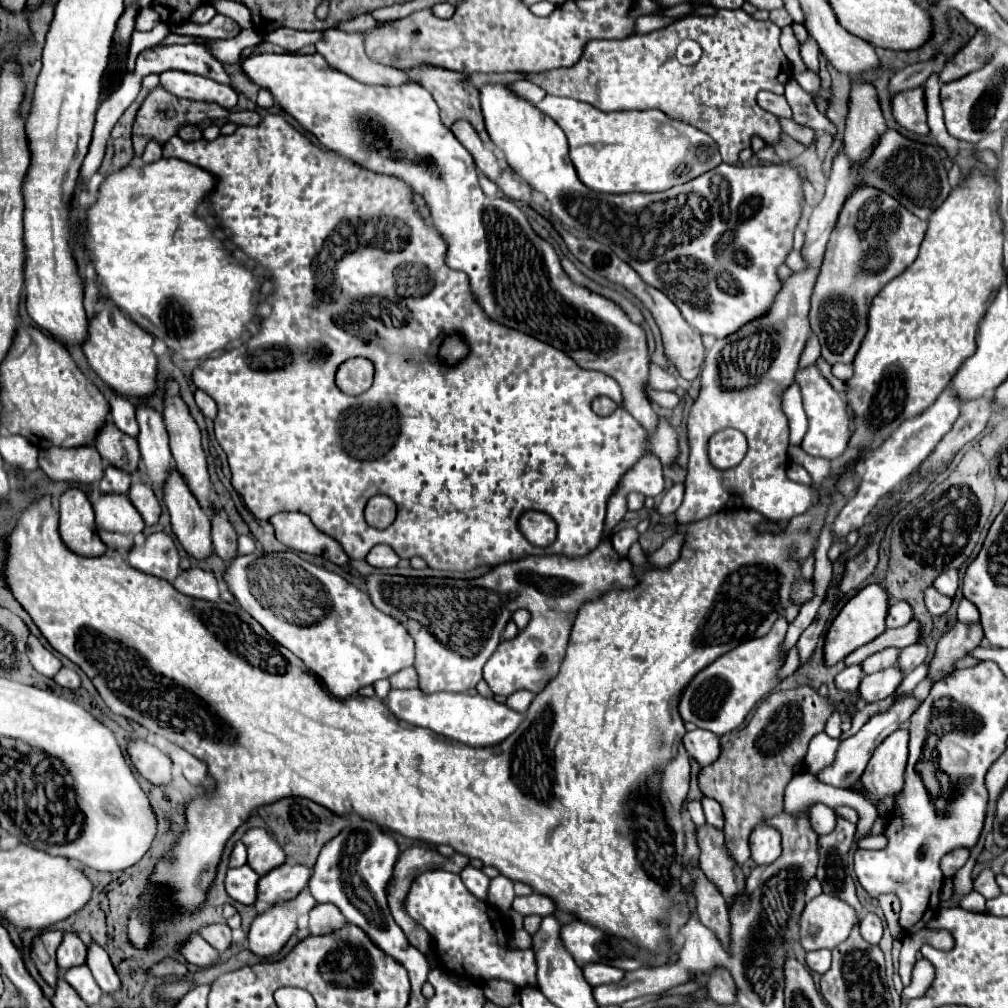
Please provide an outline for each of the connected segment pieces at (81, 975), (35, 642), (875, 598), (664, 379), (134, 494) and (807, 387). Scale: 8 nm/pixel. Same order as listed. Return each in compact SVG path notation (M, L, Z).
M80 964L80 966L74 966L66 972L66 980L68 984L80 994L80 998L86 1002L86 1004L96 1004L102 996L96 980L92 978L92 972L88 968L88 964Z
M34 634L28 636L28 650L30 650L30 652L28 652L30 664L34 666L36 672L40 672L40 674L52 678L52 676L62 668L60 660L58 660L52 652L48 652L48 650L42 646L42 642L40 642Z
M868 584L866 588L862 588L856 596L852 596L842 610L838 612L838 616L832 620L826 640L824 640L824 666L834 666L836 662L844 660L850 652L854 652L856 648L872 642L880 632L884 632L884 618L888 612L888 594L886 590L882 590L880 584Z
M650 364L650 374L648 374L648 382L652 388L656 390L666 390L666 392L672 392L676 388L676 380L672 374L668 374L666 370L662 370L660 366L656 364Z
M134 482L130 486L128 498L136 506L136 510L140 512L146 526L154 526L158 522L160 502L158 502L158 498L156 498L156 494L154 494L154 490L150 486L144 486L142 482Z
M808 366L796 372L796 384L802 392L804 410L808 414L808 432L802 440L802 448L810 456L820 456L826 460L838 460L844 454L848 438L850 438L850 418L846 412L846 404L842 402L840 394L830 386L830 382L820 374L816 366Z

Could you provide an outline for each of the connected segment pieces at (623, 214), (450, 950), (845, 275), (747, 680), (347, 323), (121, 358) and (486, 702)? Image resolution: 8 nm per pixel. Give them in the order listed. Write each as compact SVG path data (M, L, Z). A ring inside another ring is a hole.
M486 84L480 88L480 102L482 102L482 112L484 112L484 122L486 122L486 132L490 134L492 142L498 146L498 150L504 154L508 166L512 168L512 172L516 176L520 176L524 182L528 182L534 190L542 192L548 202L550 202L550 210L552 214L556 214L564 224L568 224L572 230L582 230L582 236L586 238L592 238L592 240L602 240L604 244L608 244L614 254L618 258L622 258L624 262L628 262L638 274L640 278L658 288L660 292L664 292L682 312L684 320L694 328L698 330L700 334L712 334L716 338L724 338L732 332L736 332L744 322L752 320L752 318L758 318L760 314L766 314L768 306L772 304L772 298L776 296L776 292L780 290L780 280L776 276L776 268L784 262L786 254L792 250L792 234L794 234L794 228L802 216L802 204L800 204L800 194L802 194L802 188L800 188L800 182L802 178L796 174L794 166L790 164L774 164L774 166L730 166L730 164L720 164L716 166L714 170L682 184L682 186L674 186L666 192L656 192L656 194L640 194L640 192L632 192L632 194L598 194L598 192L592 192L590 188L586 188L584 184L580 184L578 176L576 176L576 170L568 158L568 142L566 142L566 136L564 132L560 130L560 126L540 114L540 110L536 110L530 102L522 100L522 98L516 98L504 84Z
M442 870L420 874L404 898L404 910L434 938L436 962L442 972L472 980L476 984L484 984L488 980L506 980L518 988L536 986L538 968L534 950L510 948L508 918L488 902L482 902L470 894L460 876Z
M862 184L846 198L826 246L824 264L810 298L812 308L808 314L810 328L820 338L822 358L828 364L850 364L854 360L866 334L872 298L916 260L924 232L924 220L916 218L898 200L874 186Z
M778 618L766 636L740 644L738 648L706 666L682 694L680 716L684 718L684 722L694 722L698 728L710 730L720 736L738 728L754 708L754 704L780 684L780 670L786 662L786 656L782 656L786 630L786 618Z
M274 114L266 116L254 128L240 126L236 128L234 134L218 136L214 142L206 142L206 140L184 142L180 136L172 136L164 144L162 150L164 150L164 158L180 158L188 164L204 168L216 178L216 186L210 198L210 210L218 226L230 232L228 240L236 248L240 248L250 260L254 260L254 264L262 268L266 280L270 280L274 286L272 292L266 296L266 302L272 306L272 314L260 320L260 332L244 344L244 350L240 346L216 358L202 360L192 372L194 386L198 390L204 390L218 404L218 416L214 420L216 440L226 452L234 490L244 498L248 510L258 520L270 520L274 514L288 512L288 510L302 512L310 516L310 520L324 534L336 538L346 550L346 554L350 556L350 560L364 560L372 546L388 544L394 548L394 552L400 558L420 556L426 560L430 568L458 570L458 572L466 572L482 564L496 566L496 564L518 560L518 558L532 556L532 554L582 556L598 546L602 532L604 532L606 502L610 494L614 492L614 488L618 486L622 474L642 456L646 448L644 428L628 414L628 410L622 408L622 392L614 378L610 378L604 372L584 370L570 356L564 356L560 350L532 336L520 334L518 330L508 330L506 326L492 322L480 310L480 306L472 302L466 274L450 270L444 264L444 240L440 238L440 234L436 234L436 230L432 230L432 226L428 226L422 218L416 216L412 208L410 186L404 186L404 182L400 182L398 178L374 174L366 168L360 168L340 154L316 148L308 138L304 138L298 130L294 130L282 116L274 116ZM344 220L352 226L358 226L360 222L366 222L366 220L374 220L374 228L340 230L338 226ZM450 334L458 334L464 338L464 342L468 342L468 354L466 354L468 358L462 358L458 364L446 366L440 360L438 350L444 338ZM260 348L270 348L270 352L284 352L284 354L252 354L252 352L258 352ZM356 356L364 356L372 360L376 368L376 376L368 392L364 392L362 396L346 396L336 388L334 374L344 360L356 358ZM596 396L610 396L618 404L618 408L606 418L596 416L590 408L590 402ZM376 494L384 494L392 498L398 508L396 520L386 530L376 530L368 526L364 520L366 502ZM524 510L540 510L554 518L554 522L558 524L558 538L554 544L546 548L538 548L538 546L532 546L520 534L516 522Z
M104 296L104 310L90 320L90 336L82 344L90 368L118 394L128 398L152 396L158 388L158 358L152 350L154 338L128 320L110 300Z
M418 688L412 690L390 690L386 700L390 712L400 720L430 728L436 734L448 736L462 744L474 748L488 748L502 744L508 736L512 736L518 726L524 722L524 714L508 708L506 704L496 702L494 698L470 696L470 694L454 694L454 692L438 692L438 694L422 694Z

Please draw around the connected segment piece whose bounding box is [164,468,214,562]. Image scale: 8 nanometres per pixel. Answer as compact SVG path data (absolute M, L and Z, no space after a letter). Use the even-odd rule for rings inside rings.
M172 468L172 482L164 490L164 500L170 512L172 534L178 538L190 558L202 562L212 556L212 522L188 490L186 482Z

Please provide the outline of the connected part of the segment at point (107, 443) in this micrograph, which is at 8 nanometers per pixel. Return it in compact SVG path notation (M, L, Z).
M108 422L100 430L96 438L96 450L114 468L120 468L128 474L134 474L138 470L140 462L138 442L134 438L128 438L126 434L120 434L120 430L116 430L112 422Z

